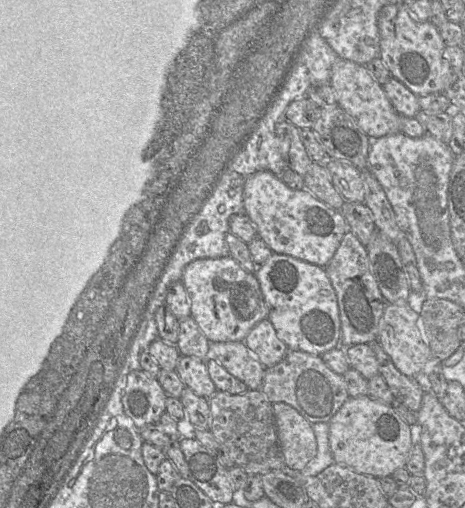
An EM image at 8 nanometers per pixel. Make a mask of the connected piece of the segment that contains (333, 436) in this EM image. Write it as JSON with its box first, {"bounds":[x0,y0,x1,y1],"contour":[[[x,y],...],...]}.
{"bounds":[329,394,413,478],"contour":[[[367,394],[349,396],[330,419],[329,445],[334,463],[360,474],[381,478],[391,476],[394,471],[406,466],[413,442],[410,425],[392,405]]]}

